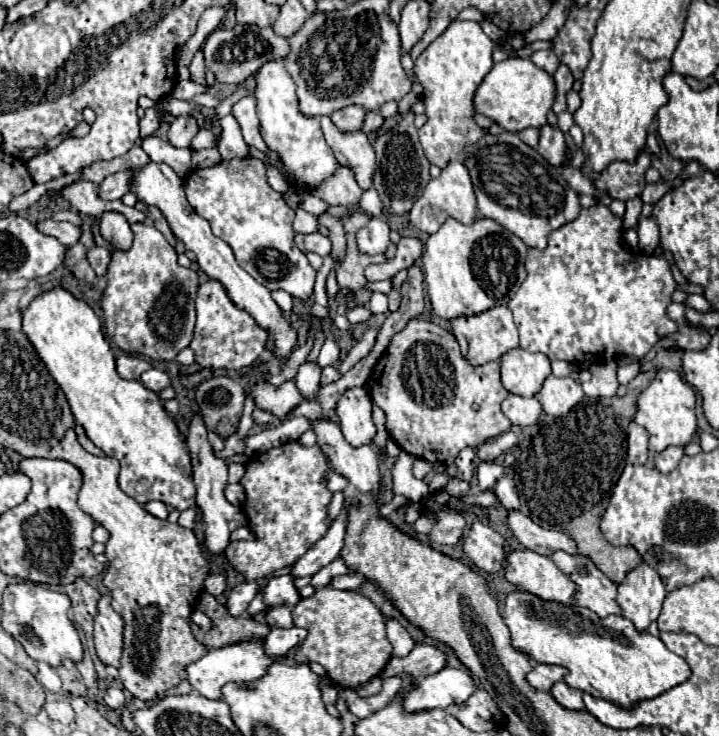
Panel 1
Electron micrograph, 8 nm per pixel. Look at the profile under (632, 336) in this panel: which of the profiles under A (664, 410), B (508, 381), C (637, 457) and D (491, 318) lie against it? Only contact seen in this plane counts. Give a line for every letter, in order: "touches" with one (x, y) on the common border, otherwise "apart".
A: apart
B: touches (536, 352)
C: apart
D: touches (515, 324)

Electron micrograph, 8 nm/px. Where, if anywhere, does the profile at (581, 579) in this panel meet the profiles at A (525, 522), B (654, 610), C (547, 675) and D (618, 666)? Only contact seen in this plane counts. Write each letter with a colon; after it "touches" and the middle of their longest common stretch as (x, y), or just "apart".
A: touches (564, 551)
B: touches (617, 601)
C: apart
D: touches (595, 612)

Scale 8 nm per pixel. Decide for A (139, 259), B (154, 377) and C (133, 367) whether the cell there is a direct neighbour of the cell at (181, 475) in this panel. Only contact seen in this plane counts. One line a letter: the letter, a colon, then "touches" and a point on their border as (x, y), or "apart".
A: touches (104, 332)
B: touches (147, 386)
C: touches (119, 374)

